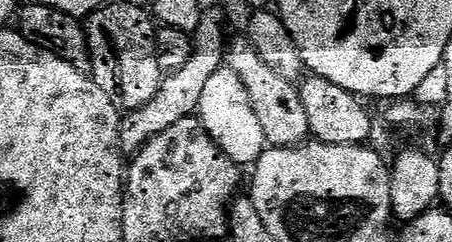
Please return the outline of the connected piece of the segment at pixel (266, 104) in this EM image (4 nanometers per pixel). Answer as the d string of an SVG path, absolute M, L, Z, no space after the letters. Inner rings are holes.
M242 36L228 43L225 51L224 65L247 88L247 100L251 100L251 112L259 120L259 128L263 128L263 136L270 147L282 150L292 146L300 146L310 137L307 124L307 111L303 108L300 89L290 79L279 76L253 47L248 37Z

